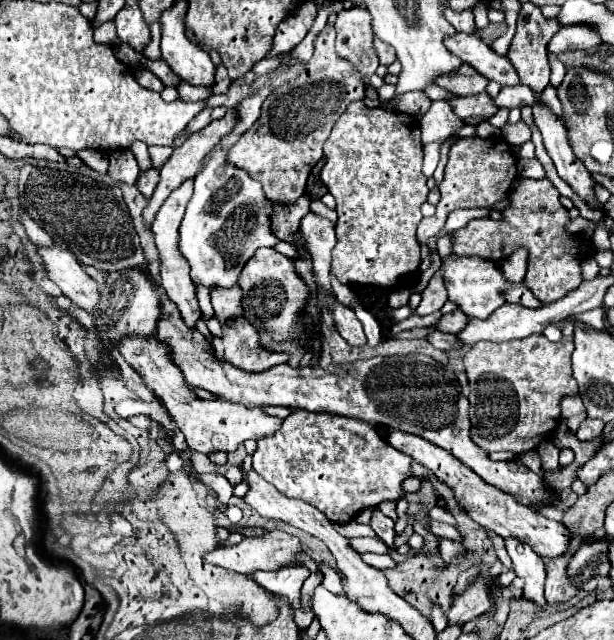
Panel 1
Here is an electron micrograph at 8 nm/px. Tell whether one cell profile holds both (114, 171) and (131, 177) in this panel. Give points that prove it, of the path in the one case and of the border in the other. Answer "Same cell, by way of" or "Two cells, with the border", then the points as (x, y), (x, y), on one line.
Same cell, by way of (120, 176)

